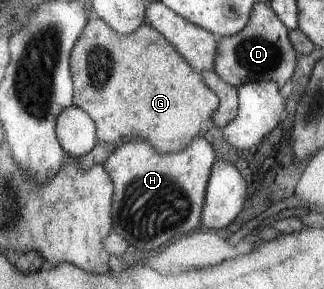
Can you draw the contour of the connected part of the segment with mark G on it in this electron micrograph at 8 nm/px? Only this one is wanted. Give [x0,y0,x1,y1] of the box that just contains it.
[70,18,220,154]

